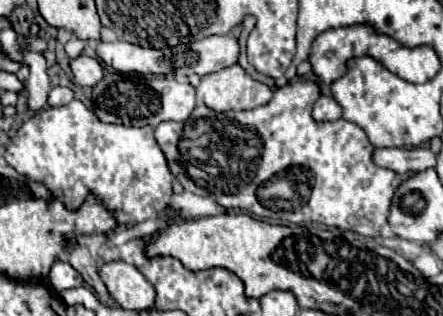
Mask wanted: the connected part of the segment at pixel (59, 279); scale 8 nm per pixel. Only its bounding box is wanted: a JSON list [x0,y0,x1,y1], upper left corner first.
[49,260,85,290]

